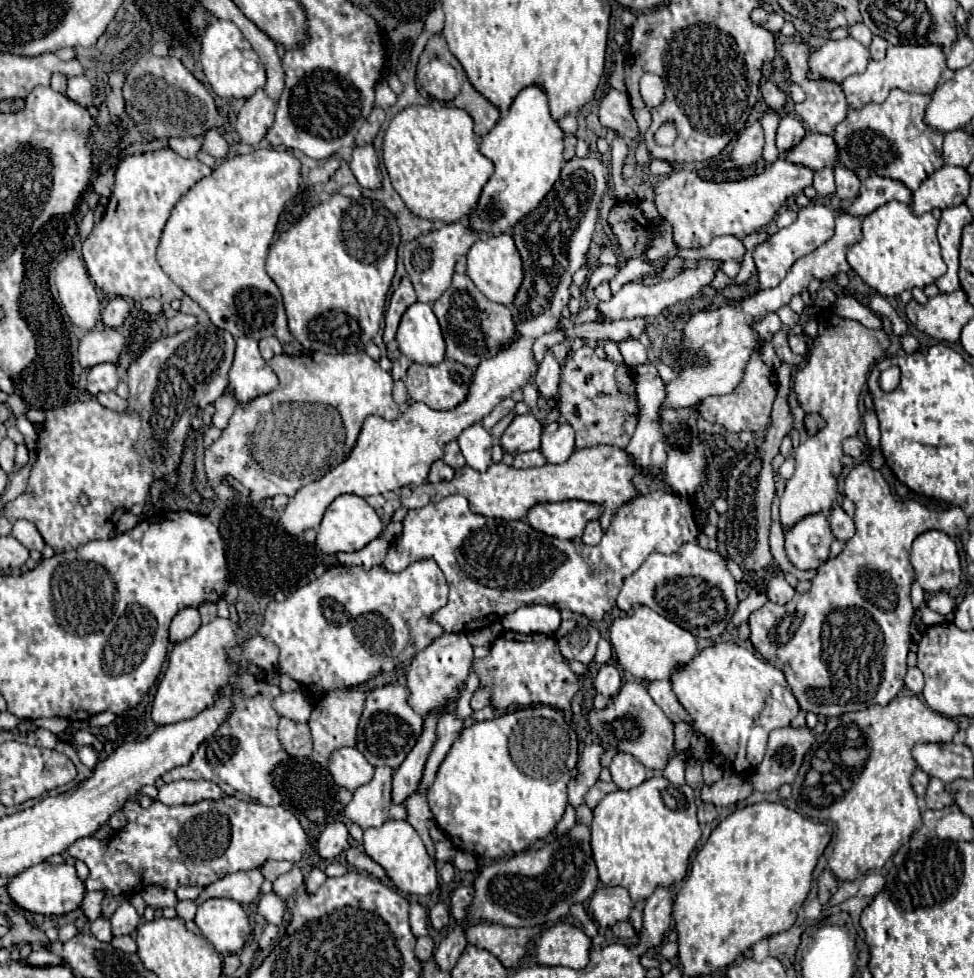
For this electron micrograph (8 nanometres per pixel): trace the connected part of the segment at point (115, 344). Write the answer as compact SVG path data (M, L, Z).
M96 329L90 331L96 335L84 335L78 345L78 363L84 369L90 369L100 363L114 363L124 347L124 337L114 329Z

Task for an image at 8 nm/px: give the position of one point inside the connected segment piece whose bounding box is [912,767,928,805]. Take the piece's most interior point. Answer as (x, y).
(919, 780)

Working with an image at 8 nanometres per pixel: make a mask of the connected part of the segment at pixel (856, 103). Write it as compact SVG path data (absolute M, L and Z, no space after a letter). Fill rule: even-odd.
M888 45L888 53L880 61L870 61L868 69L862 75L852 75L846 81L842 81L842 91L848 99L848 105L854 109L860 109L864 103L884 103L890 89L898 87L902 91L910 93L932 93L940 81L940 73L946 69L946 57L940 45Z

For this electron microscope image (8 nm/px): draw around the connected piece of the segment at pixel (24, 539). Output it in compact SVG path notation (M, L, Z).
M18 519L14 523L14 529L12 529L12 537L16 537L26 549L36 549L36 551L42 551L44 549L44 539L40 535L40 531L36 529L36 525L32 521L26 521L26 519Z

